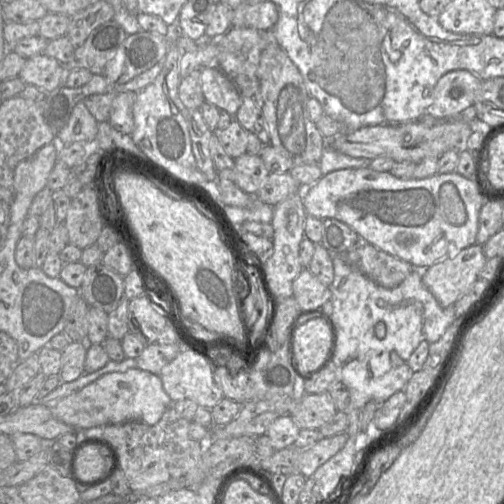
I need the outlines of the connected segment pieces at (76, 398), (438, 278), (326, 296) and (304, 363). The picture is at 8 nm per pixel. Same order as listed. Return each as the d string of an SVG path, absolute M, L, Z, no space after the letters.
M138 368L103 375L84 388L50 405L52 415L75 431L104 428L109 424L136 421L153 426L172 405L158 375Z
M474 244L454 258L446 258L422 270L422 282L441 307L453 307L478 279L486 261L482 245Z
M304 268L293 282L293 297L301 309L313 309L330 301L332 293L308 268Z
M309 318L291 332L291 350L301 371L316 368L325 358L330 345L330 330L317 318Z

